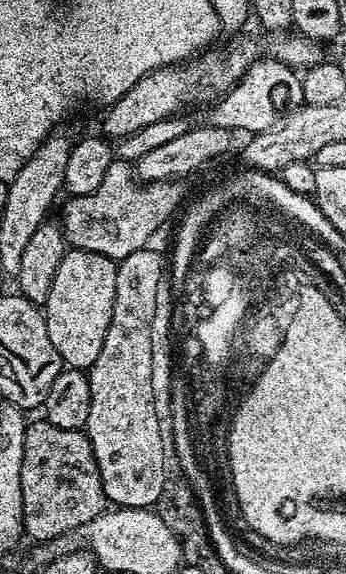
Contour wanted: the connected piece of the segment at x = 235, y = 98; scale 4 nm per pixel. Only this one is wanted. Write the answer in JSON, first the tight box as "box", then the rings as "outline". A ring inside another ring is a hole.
{"box":[206,56,303,134],"outline":[[[269,56],[265,60],[256,59],[247,72],[228,93],[221,96],[209,109],[206,125],[219,127],[230,132],[241,130],[246,134],[267,131],[280,121],[284,104],[296,108],[303,104],[300,75],[289,66]]]}

